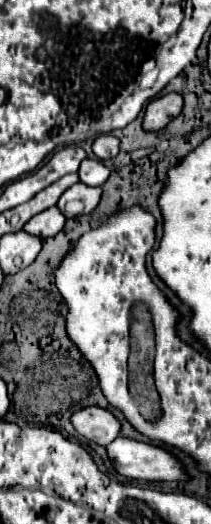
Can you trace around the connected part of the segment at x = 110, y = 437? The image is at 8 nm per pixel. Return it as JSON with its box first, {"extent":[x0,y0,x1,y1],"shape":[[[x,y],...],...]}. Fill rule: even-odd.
{"extent":[71,406,121,446],"shape":[[[87,406],[75,414],[71,414],[73,428],[87,440],[93,440],[101,446],[107,446],[121,434],[121,424],[115,416],[99,406]]]}

